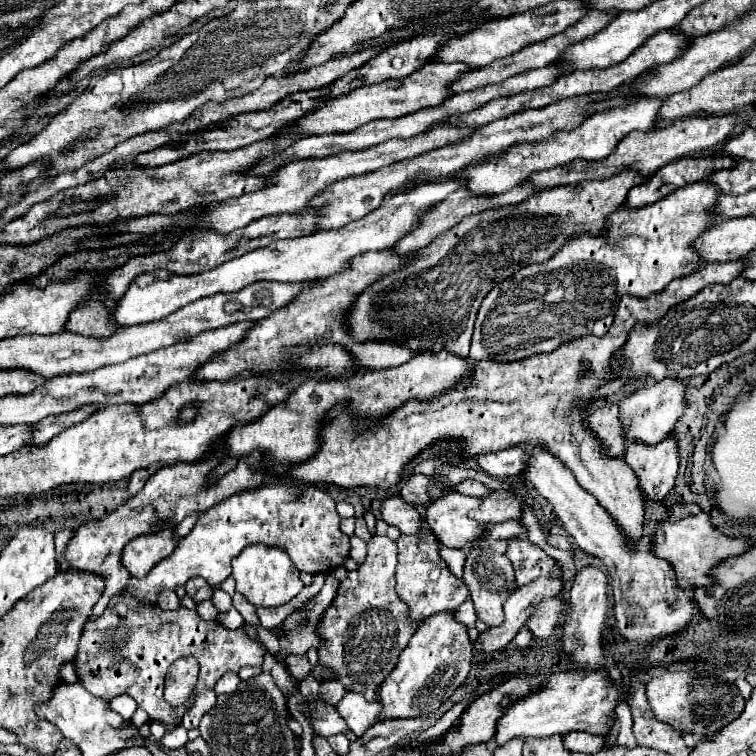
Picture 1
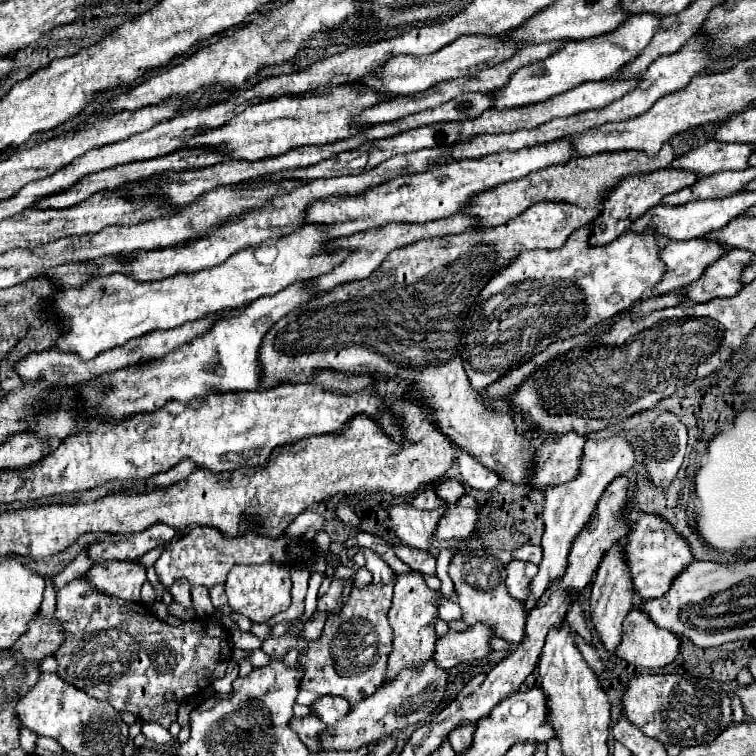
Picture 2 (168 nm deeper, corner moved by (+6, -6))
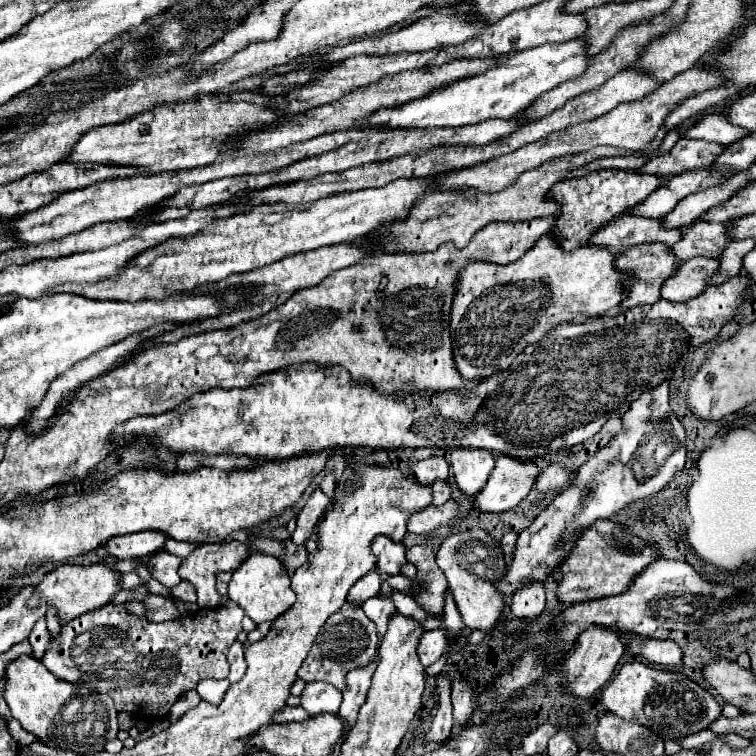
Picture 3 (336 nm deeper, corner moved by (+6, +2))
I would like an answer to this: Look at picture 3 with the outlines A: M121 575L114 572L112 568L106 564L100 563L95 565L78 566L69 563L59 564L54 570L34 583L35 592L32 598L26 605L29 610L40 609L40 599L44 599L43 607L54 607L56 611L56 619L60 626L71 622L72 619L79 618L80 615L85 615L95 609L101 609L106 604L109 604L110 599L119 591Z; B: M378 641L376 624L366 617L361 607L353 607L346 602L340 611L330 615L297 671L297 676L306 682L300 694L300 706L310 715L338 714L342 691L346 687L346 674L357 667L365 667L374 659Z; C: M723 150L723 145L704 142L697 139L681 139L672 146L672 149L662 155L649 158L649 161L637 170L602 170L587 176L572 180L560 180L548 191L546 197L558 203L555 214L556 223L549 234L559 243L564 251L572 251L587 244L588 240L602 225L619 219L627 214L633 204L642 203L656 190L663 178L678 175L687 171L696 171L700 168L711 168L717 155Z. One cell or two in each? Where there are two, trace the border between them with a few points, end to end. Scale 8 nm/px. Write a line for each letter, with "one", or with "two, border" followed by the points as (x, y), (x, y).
A: one
B: two, border (306, 683), (313, 681), (328, 682), (341, 692)
C: two, border (634, 172), (656, 174), (662, 178)

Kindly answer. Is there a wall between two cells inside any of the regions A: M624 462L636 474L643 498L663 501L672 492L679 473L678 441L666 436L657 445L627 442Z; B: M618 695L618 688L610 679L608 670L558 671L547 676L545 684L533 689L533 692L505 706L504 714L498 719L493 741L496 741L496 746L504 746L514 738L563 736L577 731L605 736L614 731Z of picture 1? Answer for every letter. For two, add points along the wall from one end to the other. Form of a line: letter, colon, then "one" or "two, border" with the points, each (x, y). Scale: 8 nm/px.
A: one
B: one

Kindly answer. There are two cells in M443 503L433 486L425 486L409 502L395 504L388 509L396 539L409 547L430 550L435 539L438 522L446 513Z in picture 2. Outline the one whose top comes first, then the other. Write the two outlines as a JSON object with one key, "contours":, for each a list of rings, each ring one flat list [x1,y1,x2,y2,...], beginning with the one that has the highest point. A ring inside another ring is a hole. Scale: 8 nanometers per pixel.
{"contours":[[[431,485,420,489,419,493,410,502,411,507,418,510,433,510,443,504,442,499,436,494,435,488]],[[411,502,395,504,388,509,392,518,393,532,396,539,409,547,430,550,435,539,438,522,446,513,447,504,433,510,418,510,411,507]]]}

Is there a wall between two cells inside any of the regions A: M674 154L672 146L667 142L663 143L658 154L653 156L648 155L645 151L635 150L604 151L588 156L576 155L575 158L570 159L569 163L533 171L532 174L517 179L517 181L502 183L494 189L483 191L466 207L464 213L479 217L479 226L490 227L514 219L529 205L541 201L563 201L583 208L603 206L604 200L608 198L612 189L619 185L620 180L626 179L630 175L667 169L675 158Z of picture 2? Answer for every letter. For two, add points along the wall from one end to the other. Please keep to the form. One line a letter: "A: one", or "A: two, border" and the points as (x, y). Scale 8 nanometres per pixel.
A: one

